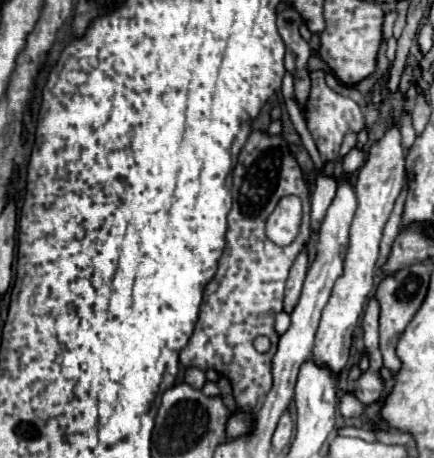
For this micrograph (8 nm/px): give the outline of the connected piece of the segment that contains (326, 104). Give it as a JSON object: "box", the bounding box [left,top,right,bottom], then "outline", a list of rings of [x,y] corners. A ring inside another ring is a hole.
{"box":[302,71,364,161],"outline":[[[312,71],[312,73],[310,73],[310,79],[312,79],[310,95],[308,95],[306,105],[302,107],[302,115],[304,115],[304,119],[306,119],[308,131],[312,133],[314,143],[316,143],[322,159],[334,161],[336,155],[338,155],[338,151],[340,151],[340,145],[342,145],[344,135],[350,133],[350,131],[352,131],[352,133],[360,133],[360,131],[362,131],[362,127],[364,127],[362,113],[360,113],[360,107],[358,107],[352,99],[348,99],[348,97],[332,91],[332,89],[326,85],[326,81],[324,81],[324,71]]]}

